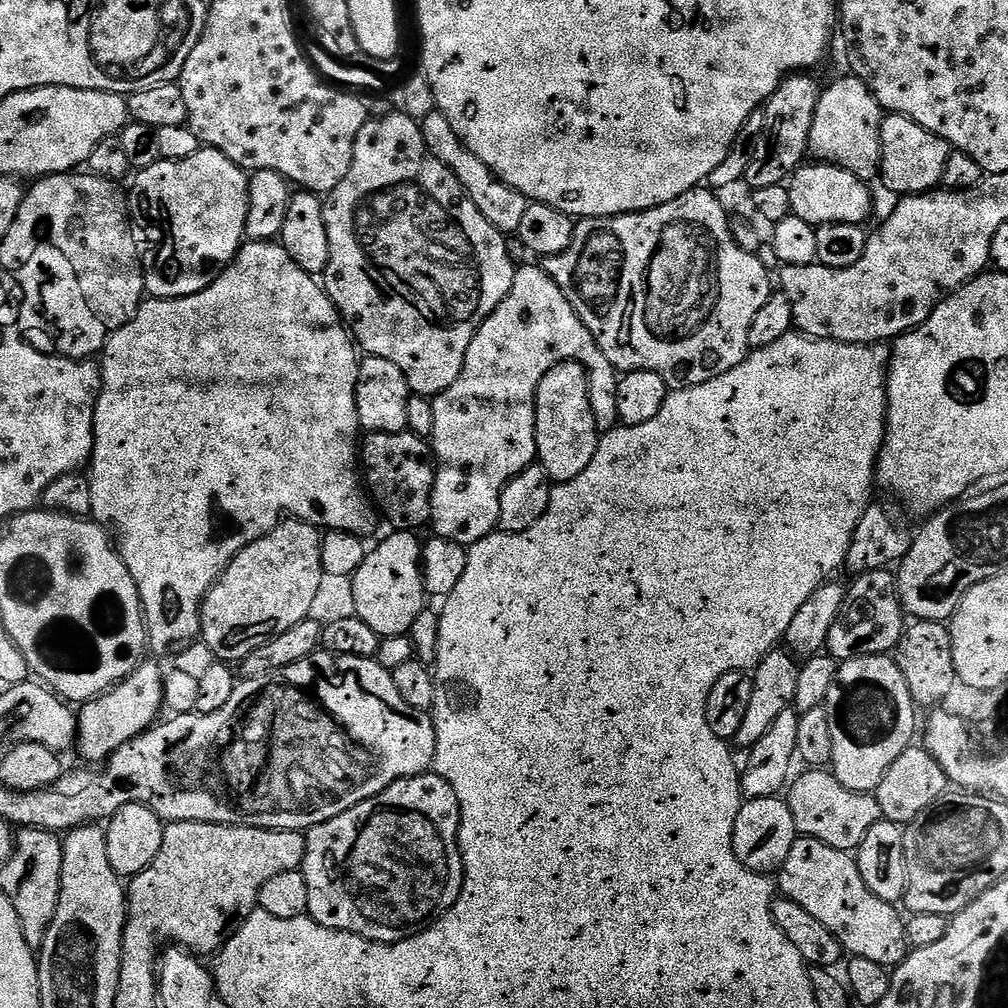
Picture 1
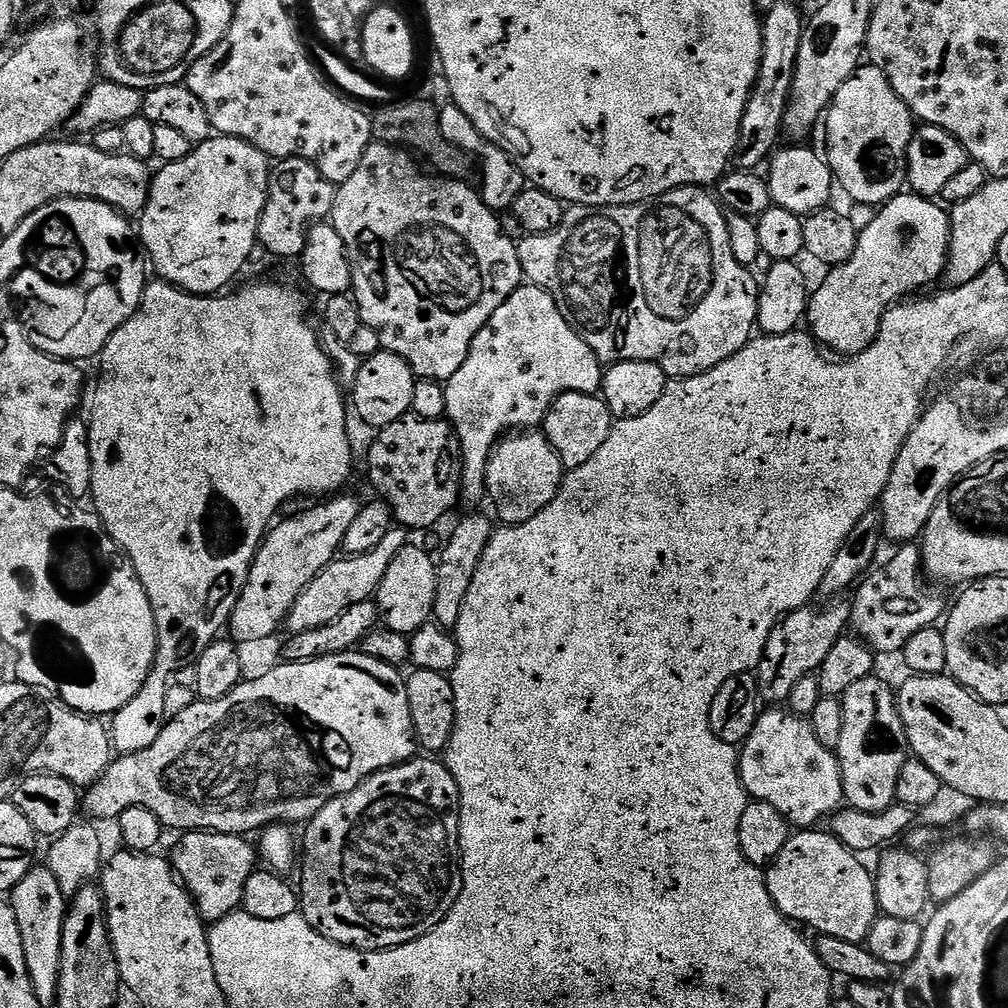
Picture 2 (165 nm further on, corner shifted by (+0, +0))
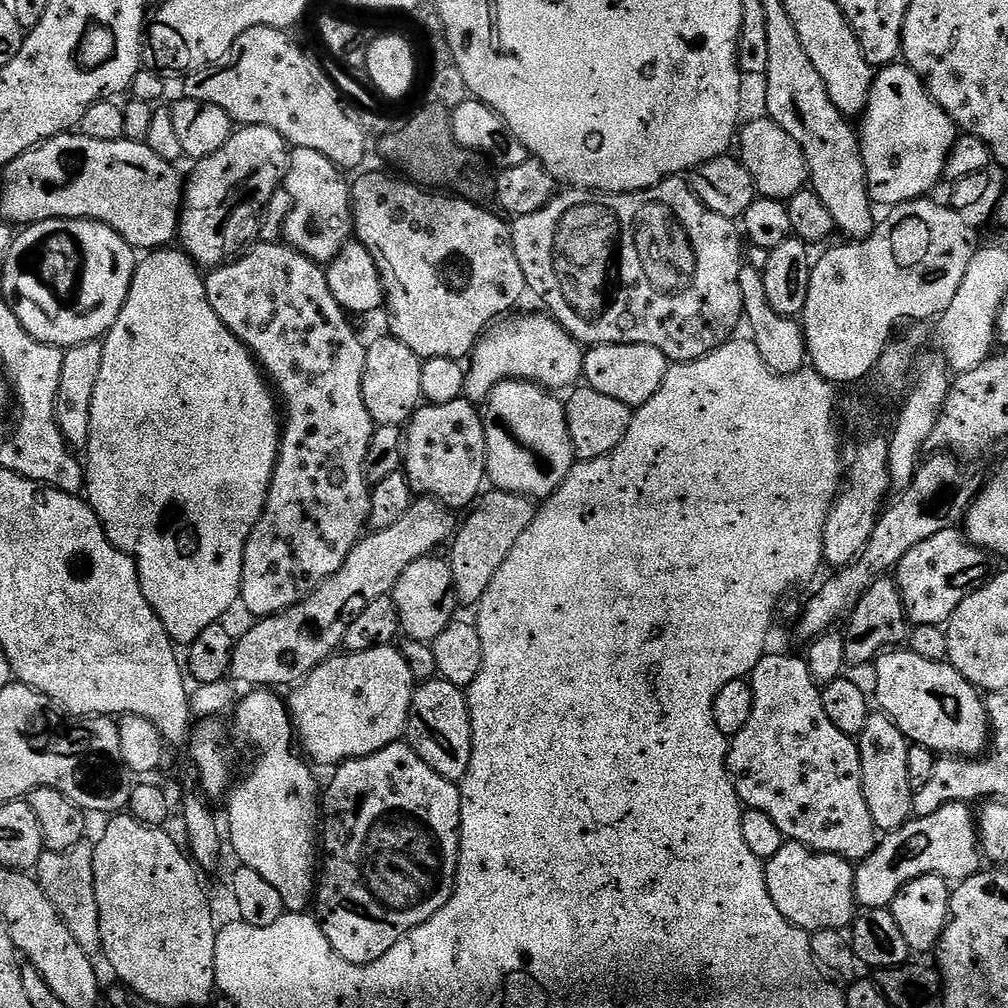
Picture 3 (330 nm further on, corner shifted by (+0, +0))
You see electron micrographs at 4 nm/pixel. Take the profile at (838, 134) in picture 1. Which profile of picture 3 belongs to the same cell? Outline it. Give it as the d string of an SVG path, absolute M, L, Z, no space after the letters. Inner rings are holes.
M897 62L873 75L868 104L860 122L860 153L866 166L868 197L873 205L895 206L923 200L936 183L944 180L946 158L950 156L958 129L946 110L934 102L928 87L913 68Z

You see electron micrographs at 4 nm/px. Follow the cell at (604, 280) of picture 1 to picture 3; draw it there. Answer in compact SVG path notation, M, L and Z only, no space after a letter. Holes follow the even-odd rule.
M672 176L669 180L662 181L661 184L656 184L652 188L643 188L641 192L617 192L609 194L606 192L590 192L586 188L569 187L567 190L557 191L551 202L546 206L542 206L542 210L534 210L534 214L526 214L525 216L517 216L511 221L510 231L512 233L512 245L514 246L514 254L518 254L518 266L522 266L522 274L528 283L527 291L532 292L545 304L543 307L567 330L571 336L579 340L581 345L591 346L594 344L649 344L658 350L662 350L662 354L668 356L669 361L683 362L686 360L701 360L704 356L709 356L715 352L717 348L721 348L723 344L728 343L733 339L736 327L739 326L740 320L745 319L744 315L744 295L742 294L742 286L740 285L740 269L742 261L740 261L740 240L742 244L742 232L733 221L722 218L722 214L714 214L714 210L710 210L707 206L698 199L694 194L694 190L688 185L687 179L680 176Z

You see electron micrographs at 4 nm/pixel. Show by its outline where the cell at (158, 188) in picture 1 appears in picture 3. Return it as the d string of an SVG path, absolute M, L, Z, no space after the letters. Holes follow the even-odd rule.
M249 124L233 131L232 137L222 146L222 150L214 150L210 158L195 161L193 170L186 176L184 185L184 203L180 210L180 231L178 240L183 251L187 252L197 265L219 266L236 259L257 239L260 228L256 223L264 212L264 207L272 200L272 195L281 191L284 174L288 171L288 154L290 145L278 134L278 130L270 130L266 126Z

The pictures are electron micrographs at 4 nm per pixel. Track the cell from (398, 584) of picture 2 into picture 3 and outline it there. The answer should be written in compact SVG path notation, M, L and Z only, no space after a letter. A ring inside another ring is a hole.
M435 555L424 556L418 562L406 566L402 570L402 578L391 590L394 606L398 606L401 633L409 640L431 641L450 626L457 615L458 605L452 565L447 559L436 560ZM456 612L456 613L455 613Z

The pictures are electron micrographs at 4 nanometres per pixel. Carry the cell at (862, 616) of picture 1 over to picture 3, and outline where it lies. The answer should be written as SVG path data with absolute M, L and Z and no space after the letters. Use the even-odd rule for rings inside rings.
M959 527L941 530L926 538L926 542L918 542L894 569L900 601L904 603L909 621L912 624L947 625L963 600L993 575L992 563L993 557L977 544L971 544Z

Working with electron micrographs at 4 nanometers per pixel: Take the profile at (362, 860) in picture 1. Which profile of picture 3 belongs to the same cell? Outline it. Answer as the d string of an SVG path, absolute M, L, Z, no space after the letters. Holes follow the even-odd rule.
M404 742L357 760L345 760L333 772L328 789L322 792L322 867L314 892L314 912L340 957L351 964L369 964L382 958L398 938L434 918L456 891L460 789L430 770Z

